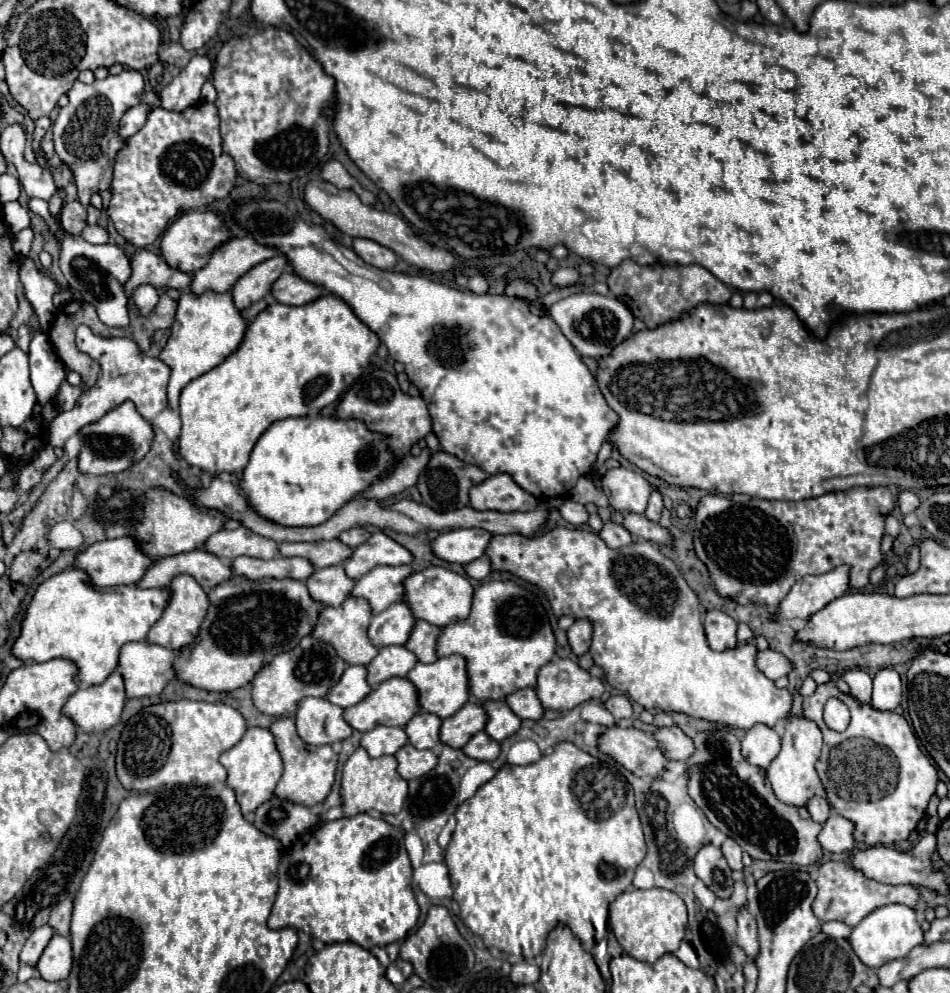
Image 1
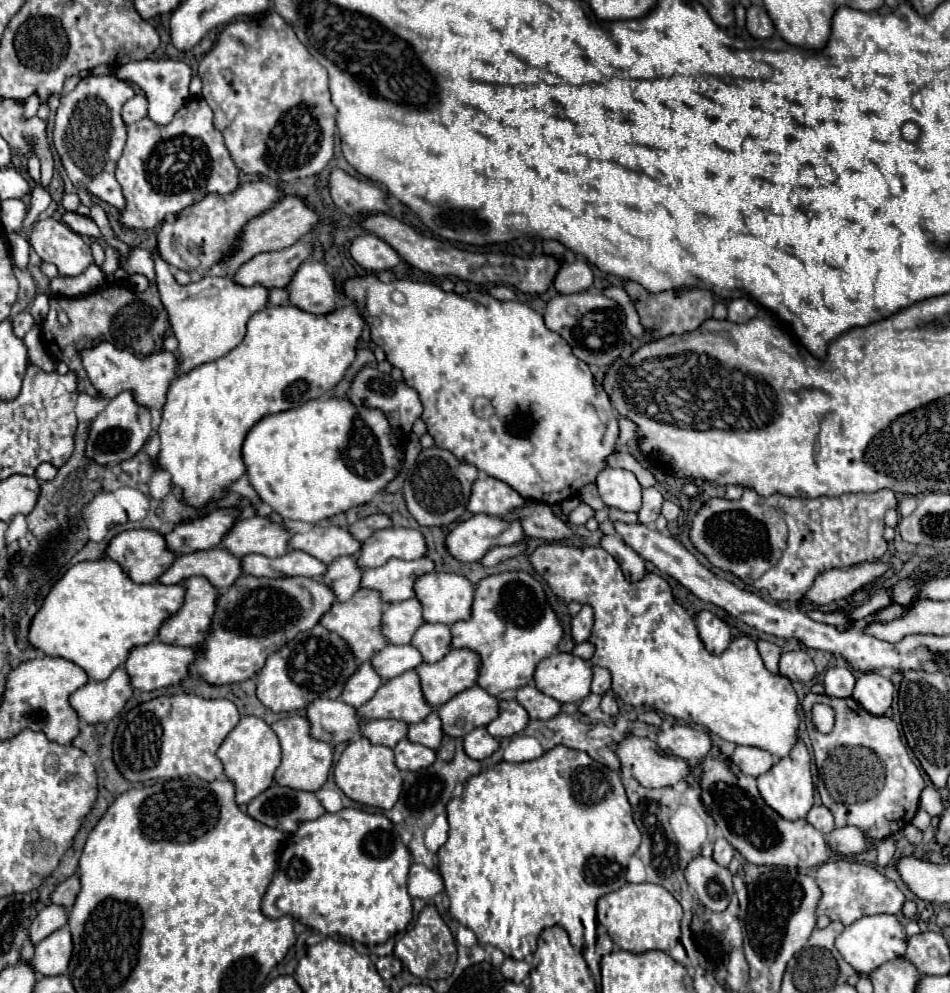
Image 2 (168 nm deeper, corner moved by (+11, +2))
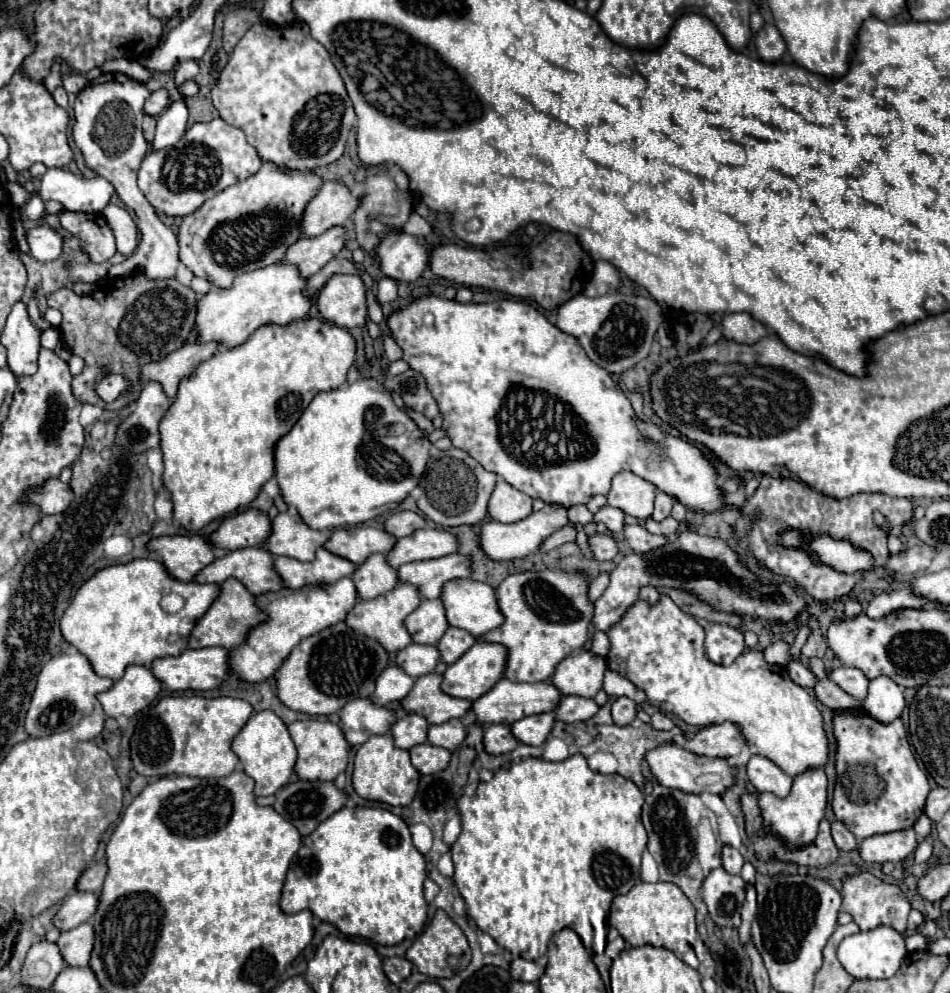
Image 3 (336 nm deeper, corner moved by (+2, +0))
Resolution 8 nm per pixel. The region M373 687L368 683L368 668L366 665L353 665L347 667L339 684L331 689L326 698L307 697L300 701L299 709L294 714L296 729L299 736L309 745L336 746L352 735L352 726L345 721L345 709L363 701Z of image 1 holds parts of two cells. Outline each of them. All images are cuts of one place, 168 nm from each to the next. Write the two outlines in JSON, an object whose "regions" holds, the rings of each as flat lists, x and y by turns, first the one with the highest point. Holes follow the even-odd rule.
{"regions":[[[353,665,347,667,339,684,331,689,325,699,345,710,363,701,372,691,373,687,368,683,367,666]],[[307,697,300,701,299,709,294,714,296,729,299,736,309,745,336,746,352,735,352,726,345,721,345,710,328,699,321,697]]]}

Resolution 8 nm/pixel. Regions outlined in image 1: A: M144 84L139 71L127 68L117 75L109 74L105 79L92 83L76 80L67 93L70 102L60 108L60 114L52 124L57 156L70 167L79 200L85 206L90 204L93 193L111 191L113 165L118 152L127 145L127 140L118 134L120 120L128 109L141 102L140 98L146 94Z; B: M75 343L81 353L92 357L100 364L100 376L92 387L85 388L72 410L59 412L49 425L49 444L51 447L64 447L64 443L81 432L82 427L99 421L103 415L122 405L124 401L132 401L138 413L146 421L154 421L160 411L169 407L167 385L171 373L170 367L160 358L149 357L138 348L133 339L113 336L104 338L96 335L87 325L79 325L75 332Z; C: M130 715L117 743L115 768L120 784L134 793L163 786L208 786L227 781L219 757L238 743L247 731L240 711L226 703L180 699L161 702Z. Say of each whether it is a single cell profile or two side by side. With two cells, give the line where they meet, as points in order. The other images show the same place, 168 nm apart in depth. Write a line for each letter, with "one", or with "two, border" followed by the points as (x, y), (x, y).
A: one
B: one
C: one

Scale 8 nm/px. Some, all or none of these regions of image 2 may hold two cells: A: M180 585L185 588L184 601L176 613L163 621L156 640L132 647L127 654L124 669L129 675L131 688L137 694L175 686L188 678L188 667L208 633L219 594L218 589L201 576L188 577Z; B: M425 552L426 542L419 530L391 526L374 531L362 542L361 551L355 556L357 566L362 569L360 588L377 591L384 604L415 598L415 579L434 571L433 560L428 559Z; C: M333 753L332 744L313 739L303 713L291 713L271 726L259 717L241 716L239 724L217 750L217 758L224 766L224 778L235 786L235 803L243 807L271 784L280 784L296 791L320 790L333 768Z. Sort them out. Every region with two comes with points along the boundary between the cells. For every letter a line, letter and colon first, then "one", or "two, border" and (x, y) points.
A: two, border (156, 640), (167, 644), (189, 646), (196, 651)
B: two, border (424, 556), (411, 560), (392, 557), (381, 566), (364, 568), (362, 570)
C: two, border (270, 726), (278, 739), (280, 749), (280, 760), (273, 773), (274, 783)

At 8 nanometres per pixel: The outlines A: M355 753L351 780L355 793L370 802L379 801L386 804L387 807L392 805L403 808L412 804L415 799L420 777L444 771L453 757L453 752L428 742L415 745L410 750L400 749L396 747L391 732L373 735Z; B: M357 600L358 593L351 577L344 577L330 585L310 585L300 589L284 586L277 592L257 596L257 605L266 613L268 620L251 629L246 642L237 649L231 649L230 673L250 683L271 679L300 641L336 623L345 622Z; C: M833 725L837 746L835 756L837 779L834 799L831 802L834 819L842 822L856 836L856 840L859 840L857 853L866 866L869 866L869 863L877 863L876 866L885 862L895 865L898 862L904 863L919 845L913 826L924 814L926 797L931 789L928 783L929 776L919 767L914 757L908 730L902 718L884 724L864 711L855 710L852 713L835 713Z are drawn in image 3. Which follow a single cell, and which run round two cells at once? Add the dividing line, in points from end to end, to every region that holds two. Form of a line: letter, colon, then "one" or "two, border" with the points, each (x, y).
A: two, border (409, 750), (411, 764), (421, 775)
B: one
C: two, border (912, 828), (872, 834), (859, 841)

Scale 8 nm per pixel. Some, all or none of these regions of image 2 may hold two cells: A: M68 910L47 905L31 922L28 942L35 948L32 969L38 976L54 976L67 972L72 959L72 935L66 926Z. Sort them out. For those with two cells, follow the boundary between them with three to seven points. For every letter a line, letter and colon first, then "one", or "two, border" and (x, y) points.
A: two, border (65, 926), (63, 925), (53, 930), (34, 946)

